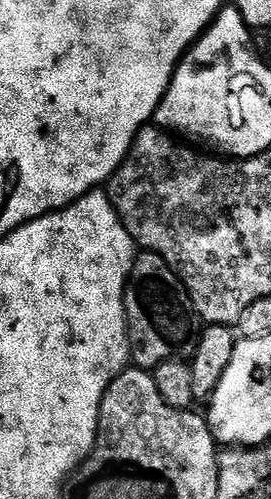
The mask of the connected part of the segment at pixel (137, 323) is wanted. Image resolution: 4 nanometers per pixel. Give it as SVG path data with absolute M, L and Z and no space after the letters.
M142 253L134 260L130 279L126 282L126 330L130 337L130 357L135 367L153 369L164 361L189 360L196 353L196 345L202 336L198 314L194 312L188 293L174 270L158 255Z

